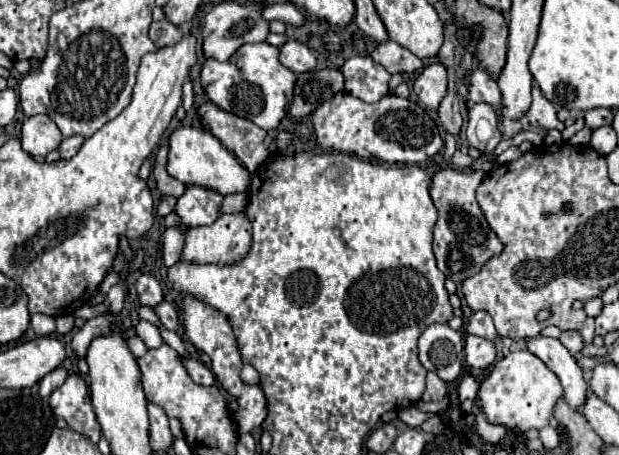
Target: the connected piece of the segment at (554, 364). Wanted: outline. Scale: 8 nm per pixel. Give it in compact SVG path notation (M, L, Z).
M542 335L524 339L524 345L530 353L540 357L558 375L558 379L562 381L562 387L564 387L566 403L570 407L578 409L586 399L588 383L584 381L580 367L576 365L574 357L566 351L566 347L558 339L548 339Z

